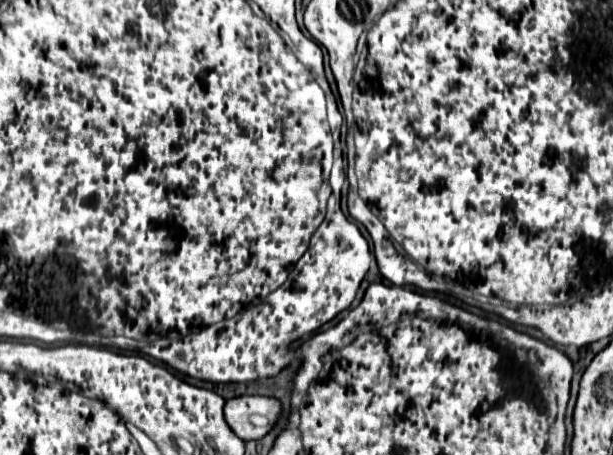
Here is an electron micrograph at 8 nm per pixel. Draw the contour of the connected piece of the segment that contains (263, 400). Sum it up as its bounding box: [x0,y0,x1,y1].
[225,395,281,439]

